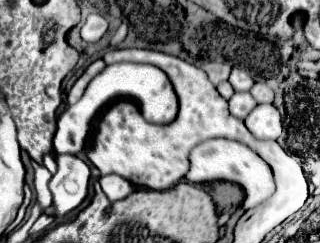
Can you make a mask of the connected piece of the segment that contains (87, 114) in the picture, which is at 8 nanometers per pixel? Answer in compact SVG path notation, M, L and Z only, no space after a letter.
M114 63L114 65L108 65L102 73L98 73L90 81L82 99L78 103L70 105L58 117L58 129L54 135L54 151L58 155L82 153L94 115L114 99L134 99L138 103L144 119L150 123L170 123L170 121L174 121L176 111L178 111L178 97L174 93L174 87L172 87L168 75L162 69L152 67L152 65L138 65L138 63Z

